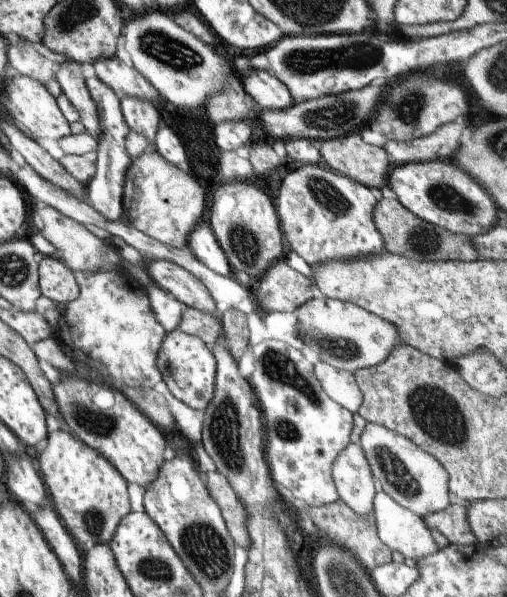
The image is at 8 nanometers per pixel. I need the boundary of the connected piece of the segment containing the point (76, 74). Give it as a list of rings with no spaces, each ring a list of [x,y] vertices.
[[[61,61],[58,65],[59,71],[57,71],[56,81],[59,82],[62,93],[79,111],[80,122],[83,123],[86,133],[99,143],[103,127],[93,99],[87,91],[86,80],[83,78],[83,65],[75,63],[75,61]]]

